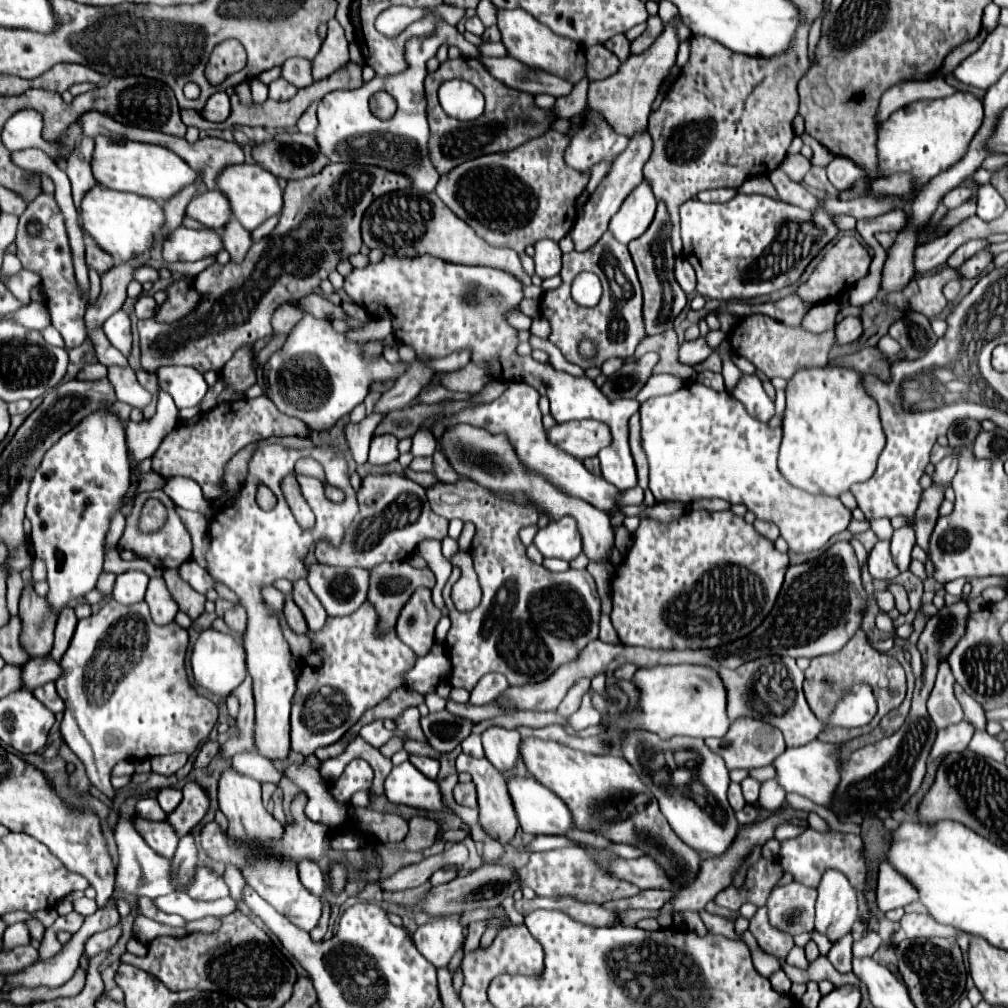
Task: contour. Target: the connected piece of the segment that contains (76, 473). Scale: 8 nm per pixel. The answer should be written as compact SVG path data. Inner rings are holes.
M99 410L83 418L69 434L53 444L29 488L27 518L31 520L31 540L35 554L47 564L49 592L45 596L53 614L59 616L71 600L85 596L103 572L105 538L113 514L123 506L131 484L125 430L117 416Z

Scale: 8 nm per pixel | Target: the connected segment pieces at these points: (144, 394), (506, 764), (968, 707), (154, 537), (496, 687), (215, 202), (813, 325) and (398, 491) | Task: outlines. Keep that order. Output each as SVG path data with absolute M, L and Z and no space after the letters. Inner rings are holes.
M111 366L107 378L111 380L115 392L117 392L117 400L119 402L127 402L133 408L145 410L147 404L151 402L153 394L147 392L139 382L137 376L131 368L119 368L119 366Z
M487 728L481 734L481 738L483 738L485 758L501 774L511 774L511 770L519 760L519 744L521 744L519 732L505 728Z
M955 684L955 696L957 696L957 700L959 700L959 704L961 704L963 712L965 712L965 720L969 724L973 724L975 728L985 728L987 726L985 710L969 694L965 694L965 690L959 684Z
M163 490L143 492L143 494L139 494L139 496L135 498L133 512L131 512L131 516L127 518L125 532L123 532L121 540L119 540L119 552L121 552L121 550L133 550L139 558L149 560L149 562L151 562L153 566L157 566L157 568L175 568L175 566L181 566L185 560L191 558L191 536L189 536L187 528L183 526L183 522L179 520L177 512L175 512L173 500L171 500ZM149 498L155 498L155 500L159 500L159 502L165 502L165 508L167 508L167 512L169 512L169 518L167 518L167 522L163 524L163 528L159 528L159 530L155 530L155 532L143 532L143 530L139 528L139 516L141 516L141 510L143 510L143 506L145 506L145 502L147 502Z
M487 674L487 676L483 676L477 682L475 690L471 692L469 704L475 704L475 706L489 704L489 702L493 702L507 688L509 688L509 684L507 684L505 676L501 676L501 674Z
M205 190L195 196L187 206L187 214L199 220L203 226L215 230L221 230L233 218L231 204L225 194L221 194L221 190Z
M827 302L827 304L819 304L817 308L809 310L803 318L803 326L811 332L823 332L823 330L833 330L835 326L835 318L839 314L839 304Z
M367 476L363 478L361 490L357 492L357 500L359 514L345 532L345 544L339 550L327 544L319 544L315 548L315 558L319 564L345 568L357 566L367 570L379 562L403 560L425 538L443 540L447 536L449 522L437 514L431 514L429 502L425 498L425 488L405 476Z

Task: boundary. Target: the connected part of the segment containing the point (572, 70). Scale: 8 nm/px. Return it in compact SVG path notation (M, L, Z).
M497 8L497 26L501 30L501 42L505 44L511 58L521 60L527 66L539 66L545 72L557 74L569 82L579 82L585 76L585 54L581 52L579 44L571 38L553 34L549 26L537 22L529 12L515 8L515 10L501 10Z

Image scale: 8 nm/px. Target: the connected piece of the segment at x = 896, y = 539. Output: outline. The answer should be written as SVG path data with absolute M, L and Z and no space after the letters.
M909 528L895 530L895 534L891 538L891 556L893 556L893 562L897 564L899 572L909 570L913 546L915 546L915 534L913 534L913 530L909 530Z

